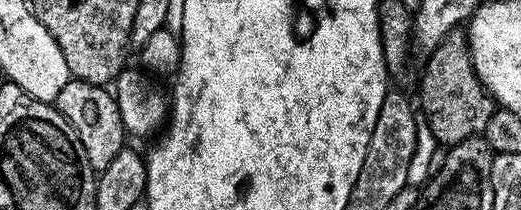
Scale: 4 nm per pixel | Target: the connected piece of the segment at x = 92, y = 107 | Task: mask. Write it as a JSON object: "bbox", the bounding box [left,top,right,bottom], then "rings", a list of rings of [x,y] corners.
{"bbox":[56,78,128,173],"rings":[[[72,78],[64,86],[64,90],[60,90],[56,107],[59,114],[72,126],[72,130],[76,130],[76,138],[80,138],[80,146],[84,146],[84,154],[88,154],[88,162],[94,167],[95,173],[104,171],[108,162],[112,162],[112,158],[120,154],[128,139],[113,91],[101,84],[89,84]]]}

